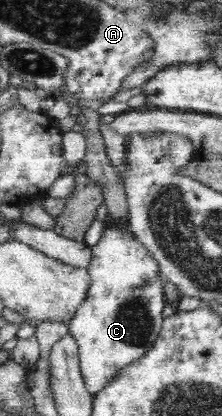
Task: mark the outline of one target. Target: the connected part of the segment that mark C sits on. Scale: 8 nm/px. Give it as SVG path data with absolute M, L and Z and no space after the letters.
M107 223L99 242L91 249L93 260L87 268L91 275L91 288L85 302L79 306L77 314L69 322L68 329L78 346L80 370L85 387L95 399L123 370L142 360L157 340L164 319L161 313L166 306L166 294L165 280L160 276L158 264L127 227Z

